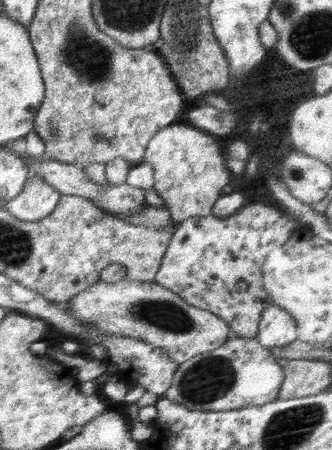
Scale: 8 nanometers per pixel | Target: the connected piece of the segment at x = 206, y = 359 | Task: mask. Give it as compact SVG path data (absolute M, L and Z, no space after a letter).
M229 337L219 348L197 355L190 361L181 363L171 380L171 388L163 394L163 398L176 404L184 405L195 411L225 412L232 409L259 406L275 401L280 396L280 389L284 381L283 369L271 355L271 349L263 347L256 337Z

